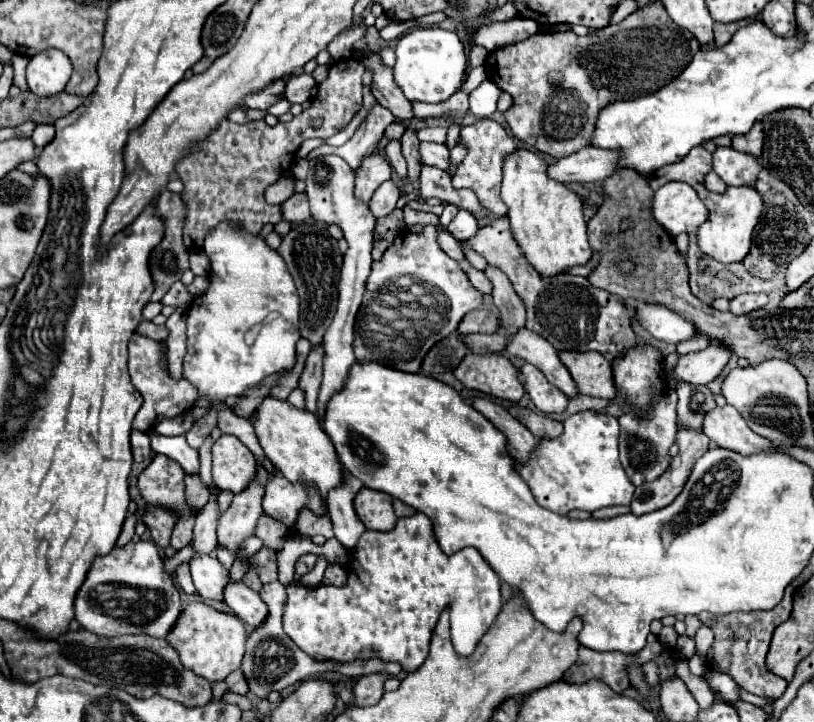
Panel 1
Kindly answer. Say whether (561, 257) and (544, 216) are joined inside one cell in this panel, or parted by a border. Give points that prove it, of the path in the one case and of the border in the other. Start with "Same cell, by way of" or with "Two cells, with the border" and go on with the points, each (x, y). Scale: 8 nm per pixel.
Same cell, by way of (546, 241)

